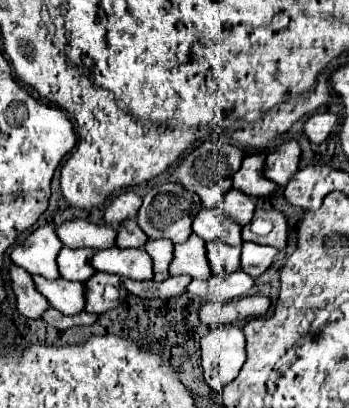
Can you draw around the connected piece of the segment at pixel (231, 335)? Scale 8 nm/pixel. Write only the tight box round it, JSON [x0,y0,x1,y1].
[200,326,244,392]

